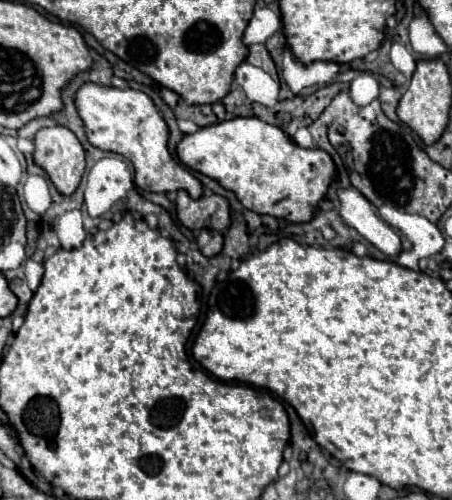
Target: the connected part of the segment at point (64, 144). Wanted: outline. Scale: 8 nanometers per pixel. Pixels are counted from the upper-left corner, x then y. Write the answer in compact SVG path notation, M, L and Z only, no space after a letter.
M64 126L42 128L34 136L34 162L64 196L74 194L84 176L84 150L74 132Z

